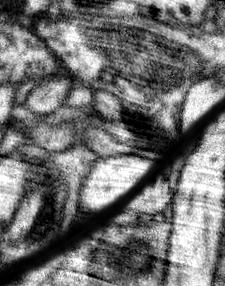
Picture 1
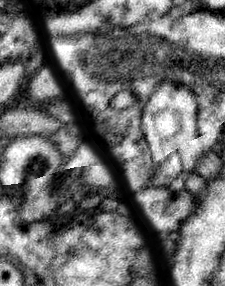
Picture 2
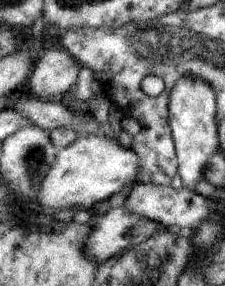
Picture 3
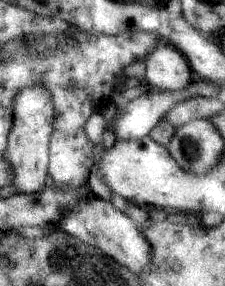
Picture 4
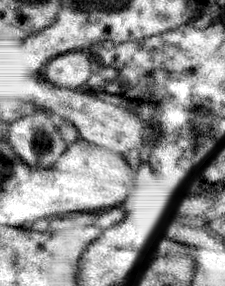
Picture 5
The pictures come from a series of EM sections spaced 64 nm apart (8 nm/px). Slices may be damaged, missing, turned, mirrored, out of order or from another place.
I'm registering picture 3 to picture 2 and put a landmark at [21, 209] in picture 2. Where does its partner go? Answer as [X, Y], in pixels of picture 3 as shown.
[0, 220]

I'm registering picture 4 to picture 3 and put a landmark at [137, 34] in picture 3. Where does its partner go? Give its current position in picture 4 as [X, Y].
[87, 34]

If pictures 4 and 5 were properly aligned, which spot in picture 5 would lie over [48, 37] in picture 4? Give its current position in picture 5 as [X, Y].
[193, 47]

